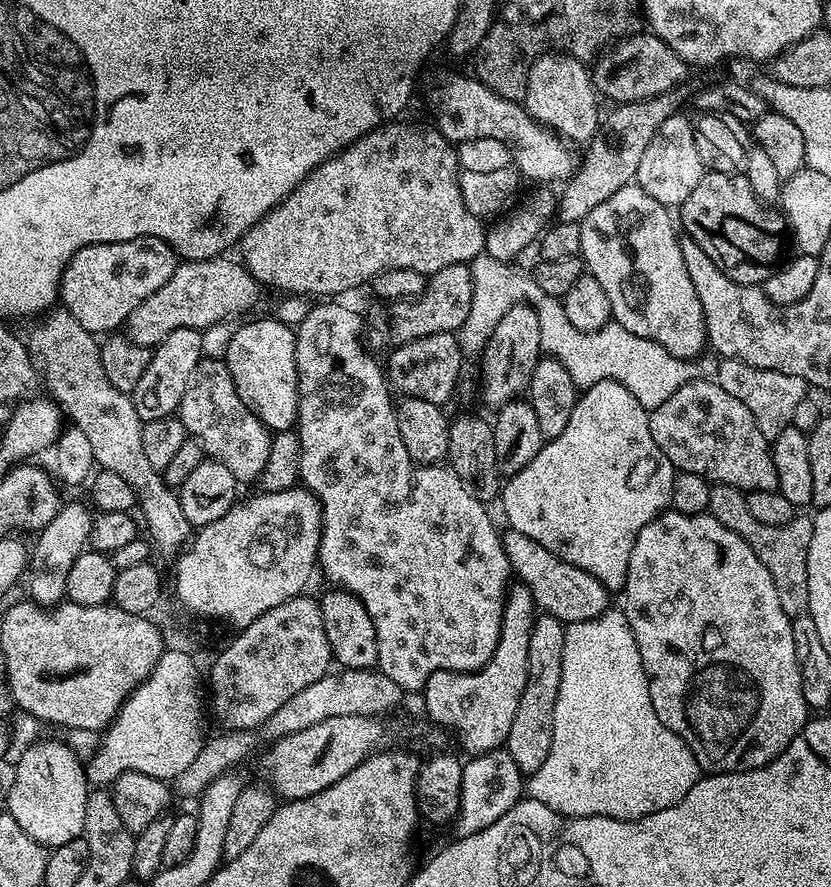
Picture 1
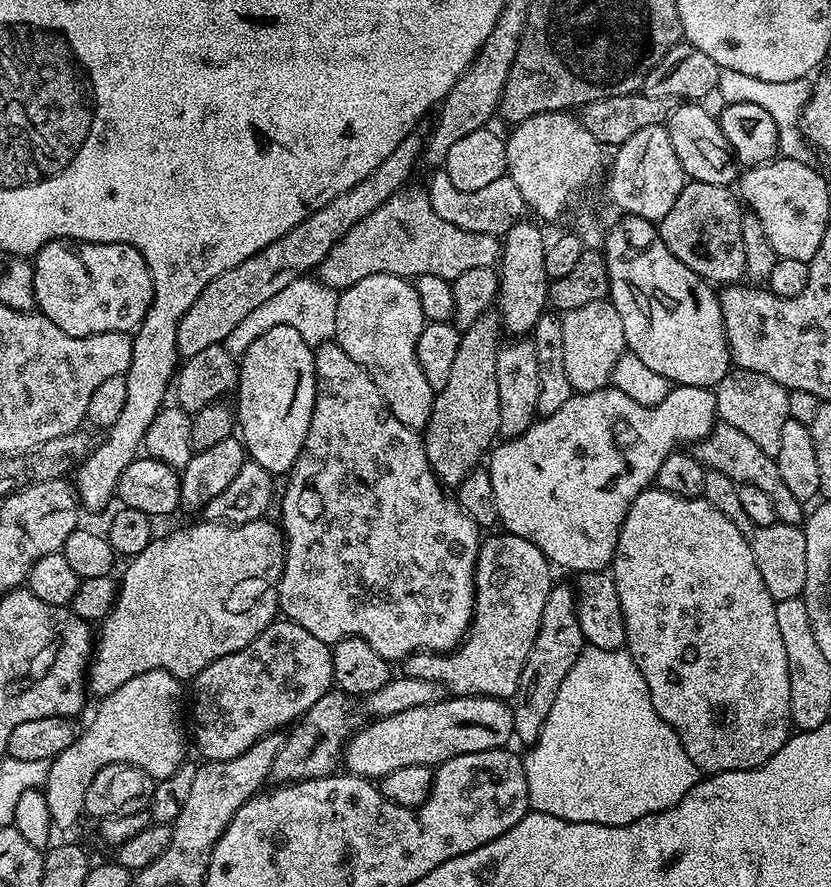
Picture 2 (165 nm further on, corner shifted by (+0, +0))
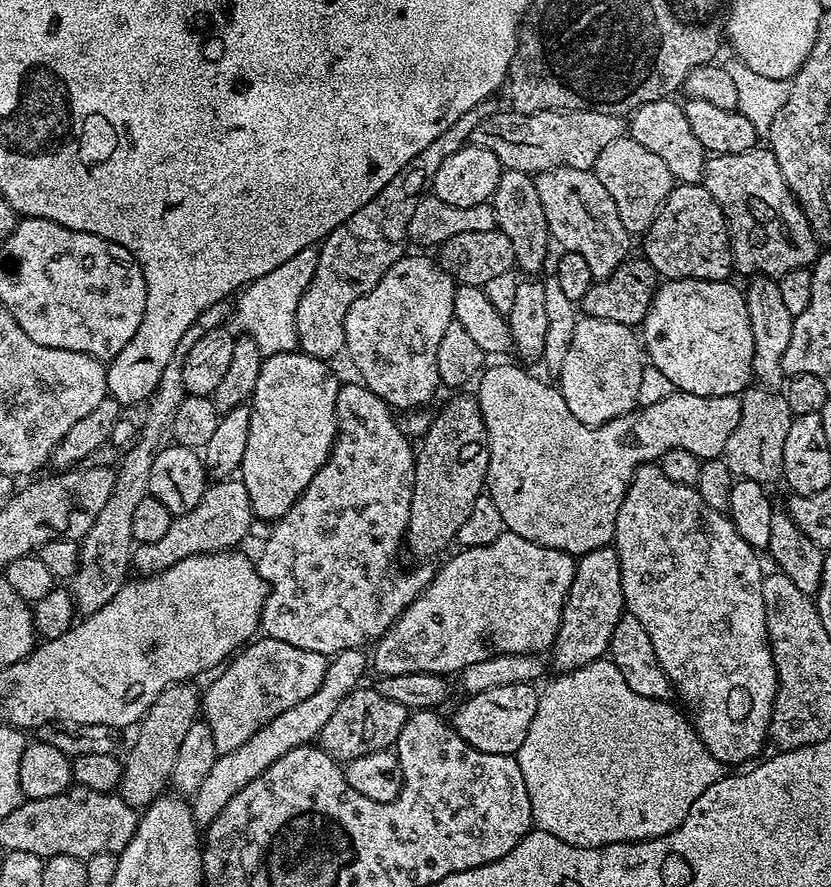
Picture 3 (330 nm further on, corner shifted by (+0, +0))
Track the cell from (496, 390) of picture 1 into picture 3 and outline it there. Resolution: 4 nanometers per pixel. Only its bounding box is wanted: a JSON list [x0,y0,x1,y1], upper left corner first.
[491,168,548,274]

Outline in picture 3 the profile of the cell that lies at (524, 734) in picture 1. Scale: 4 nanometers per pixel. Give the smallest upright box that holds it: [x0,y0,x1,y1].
[550,547,625,674]

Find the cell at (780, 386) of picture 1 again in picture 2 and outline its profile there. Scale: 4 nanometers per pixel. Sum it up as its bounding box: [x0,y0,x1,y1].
[716,367,788,458]

